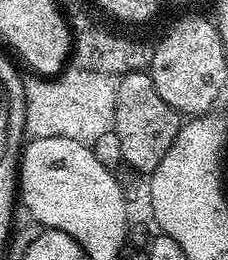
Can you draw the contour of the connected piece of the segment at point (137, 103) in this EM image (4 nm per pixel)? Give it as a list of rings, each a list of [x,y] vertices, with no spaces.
[[[151,72],[125,73],[115,85],[114,132],[122,142],[123,164],[137,169],[143,175],[150,175],[156,170],[158,163],[162,163],[166,151],[170,151],[182,124],[181,114],[170,107],[170,103],[166,103],[162,95],[158,95],[158,87],[154,87]]]

